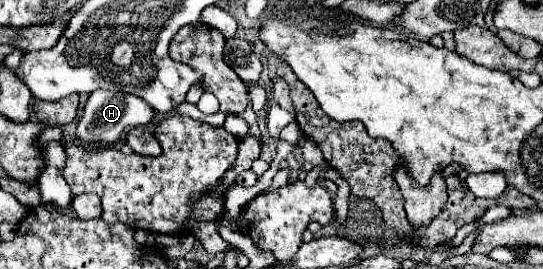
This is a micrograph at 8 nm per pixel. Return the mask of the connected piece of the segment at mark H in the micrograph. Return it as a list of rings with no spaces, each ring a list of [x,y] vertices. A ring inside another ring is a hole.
[[[93,91],[89,95],[89,101],[83,109],[83,117],[77,123],[77,139],[83,143],[101,143],[101,145],[113,145],[123,139],[123,135],[137,127],[137,125],[149,125],[155,119],[155,111],[151,105],[143,103],[143,99],[135,95],[127,95],[123,91]]]

